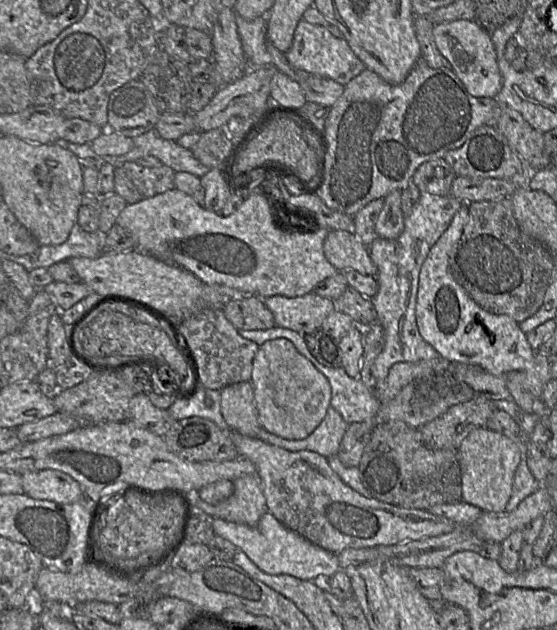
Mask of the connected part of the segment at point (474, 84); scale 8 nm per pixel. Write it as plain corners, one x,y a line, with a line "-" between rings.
474,19
457,20
435,24
433,26
435,44
445,59
450,63
451,69
464,85
467,92
474,97
496,97
502,87
502,75
499,71
496,51
491,34
484,30

